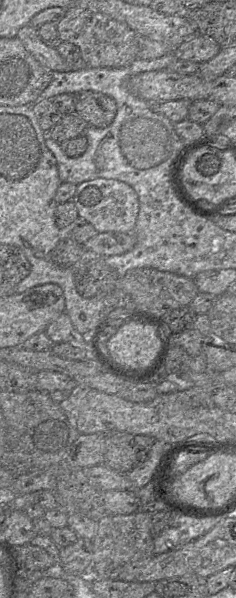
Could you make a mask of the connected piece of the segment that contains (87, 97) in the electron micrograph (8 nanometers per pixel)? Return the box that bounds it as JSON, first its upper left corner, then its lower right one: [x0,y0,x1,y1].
[75,91,117,127]

